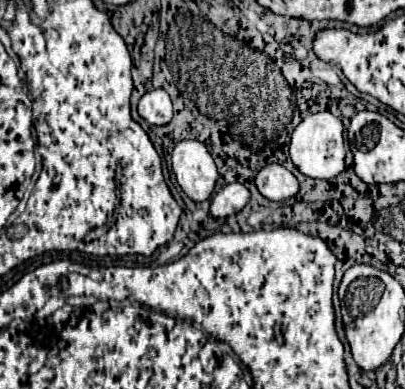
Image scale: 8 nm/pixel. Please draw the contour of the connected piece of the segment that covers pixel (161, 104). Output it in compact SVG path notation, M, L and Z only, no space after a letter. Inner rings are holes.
M153 89L139 101L139 115L149 125L167 125L173 117L173 103L165 89Z

